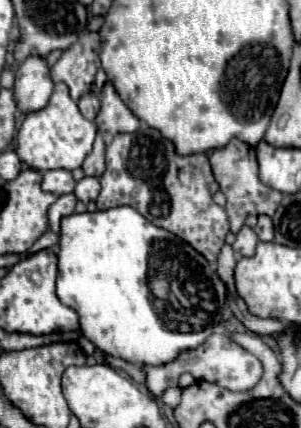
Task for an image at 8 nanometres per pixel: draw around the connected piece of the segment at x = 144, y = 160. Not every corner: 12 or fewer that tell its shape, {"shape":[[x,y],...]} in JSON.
{"shape":[[157,129],[107,145],[97,209],[129,205],[211,265],[229,233],[205,153]]}

